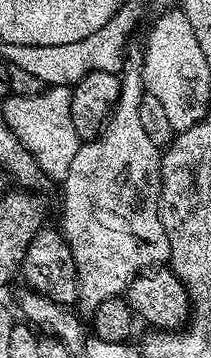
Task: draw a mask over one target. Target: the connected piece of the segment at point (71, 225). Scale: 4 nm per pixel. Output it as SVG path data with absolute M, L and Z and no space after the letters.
M139 49L127 51L122 69L119 71L120 95L112 103L112 109L105 119L100 133L95 138L81 141L78 152L74 152L74 161L70 172L66 172L64 189L64 215L59 225L66 244L74 256L76 269L76 293L80 298L79 313L91 316L96 313L102 300L121 297L127 291L130 280L143 270L155 268L168 262L170 240L166 240L166 228L162 228L160 219L160 160L161 147L142 128L138 117L138 108L144 95L144 55Z

